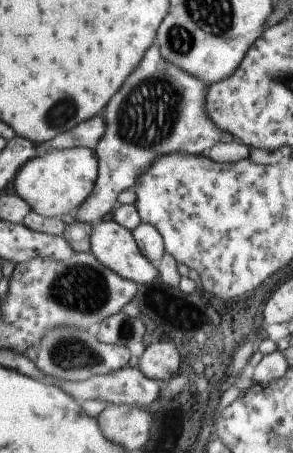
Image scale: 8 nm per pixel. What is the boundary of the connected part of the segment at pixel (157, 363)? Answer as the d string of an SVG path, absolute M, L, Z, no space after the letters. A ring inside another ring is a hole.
M155 341L145 347L137 360L140 373L151 380L164 383L178 371L178 351L172 341Z

